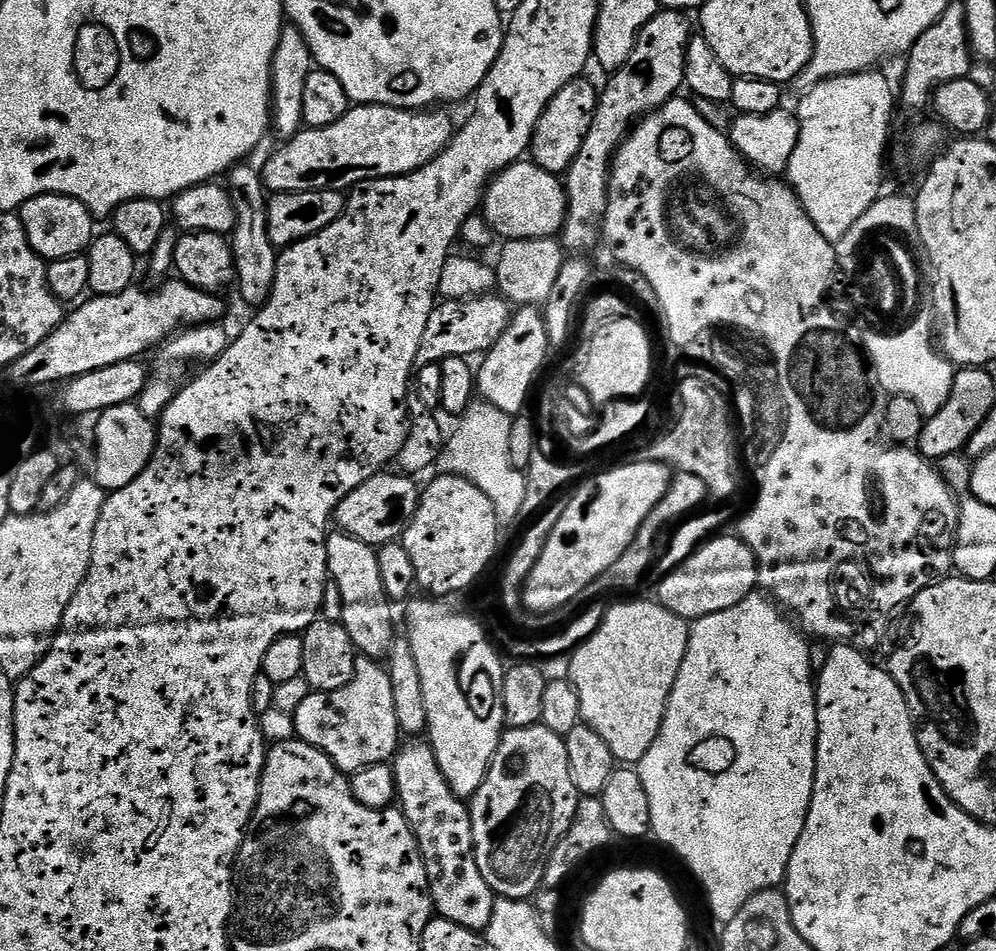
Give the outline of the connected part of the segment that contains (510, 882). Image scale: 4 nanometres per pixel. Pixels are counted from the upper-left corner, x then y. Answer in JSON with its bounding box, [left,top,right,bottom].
[470,723,581,900]

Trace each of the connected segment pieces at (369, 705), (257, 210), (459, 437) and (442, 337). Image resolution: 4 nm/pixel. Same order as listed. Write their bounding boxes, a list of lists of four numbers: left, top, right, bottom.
[[294,655,402,774],[226,162,278,310],[435,402,528,521],[417,294,513,369]]

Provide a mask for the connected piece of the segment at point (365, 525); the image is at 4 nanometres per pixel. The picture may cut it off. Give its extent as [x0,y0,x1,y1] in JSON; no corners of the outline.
[334,474,421,546]

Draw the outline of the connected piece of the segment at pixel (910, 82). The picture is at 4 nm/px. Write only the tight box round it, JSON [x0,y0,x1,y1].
[898,2,974,108]

